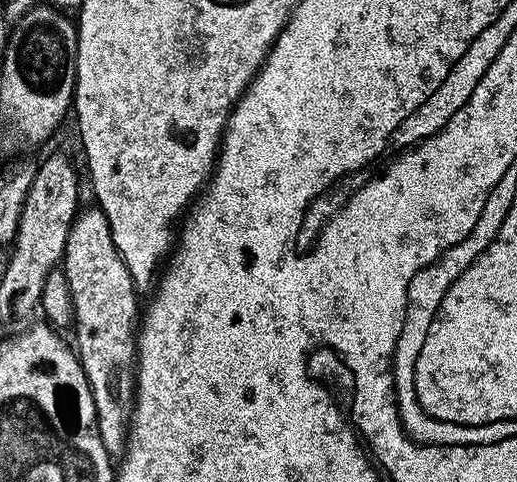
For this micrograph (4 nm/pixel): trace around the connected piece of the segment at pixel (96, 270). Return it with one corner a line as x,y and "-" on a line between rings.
90,205
75,215
60,266
66,272
68,289
72,293
72,346
92,389
97,431
106,451
116,457
125,450
129,420
133,414
140,299
138,303
139,292
128,273
128,265
124,265
116,249
108,217
101,207

